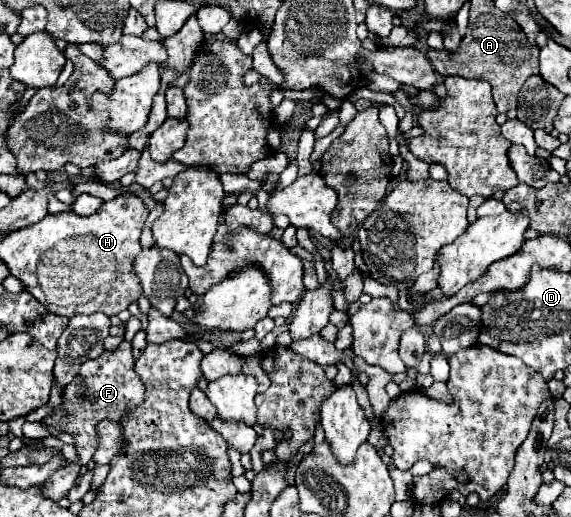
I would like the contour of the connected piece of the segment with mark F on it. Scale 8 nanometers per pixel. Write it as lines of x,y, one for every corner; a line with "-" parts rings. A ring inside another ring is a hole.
122,341
114,351
104,351
98,359
88,359
80,367
78,377
70,385
66,385
66,389
62,393
62,407
54,415
44,419
44,423
50,427
50,435
56,435
58,431
68,431
74,435
79,455
79,462
67,460
66,467
60,469
60,473
54,473
54,477
50,477
50,481
44,483
44,493
50,499
58,501
60,497
68,495
68,491
76,485
76,477
78,477
80,468
91,461
98,445
96,425
102,419
118,421
120,417
128,415
132,409
136,409
144,401
144,397
146,397
144,393
146,393
146,387
134,369
130,341

